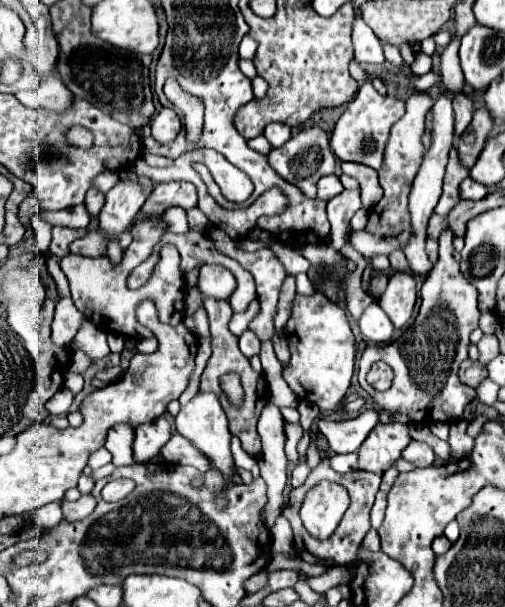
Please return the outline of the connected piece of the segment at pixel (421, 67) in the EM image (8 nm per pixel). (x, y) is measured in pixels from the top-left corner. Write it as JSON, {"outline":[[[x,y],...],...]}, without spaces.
{"outline":[[[421,42],[411,44],[411,48],[413,48],[413,56],[415,56],[415,60],[413,60],[413,64],[411,64],[411,72],[413,72],[415,76],[427,74],[429,68],[431,68],[431,58],[429,58],[425,52],[421,52]]]}

